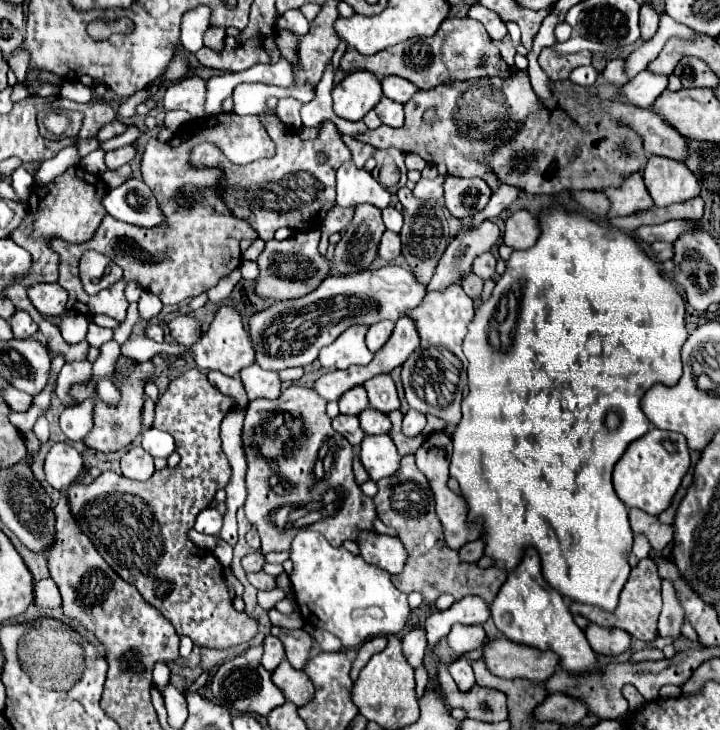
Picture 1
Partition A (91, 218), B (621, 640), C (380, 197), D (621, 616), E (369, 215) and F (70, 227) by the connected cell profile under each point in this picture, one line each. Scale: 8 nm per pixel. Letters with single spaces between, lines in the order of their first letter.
A F
B
C
D
E

